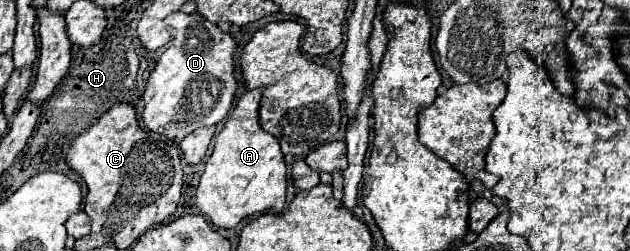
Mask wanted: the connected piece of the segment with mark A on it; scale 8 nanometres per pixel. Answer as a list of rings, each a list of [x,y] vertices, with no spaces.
[[[261,89],[247,91],[239,97],[225,127],[215,137],[215,149],[205,163],[205,171],[197,185],[195,205],[209,217],[215,227],[233,229],[245,217],[255,213],[281,213],[285,207],[287,167],[275,137],[265,133],[257,119]]]

